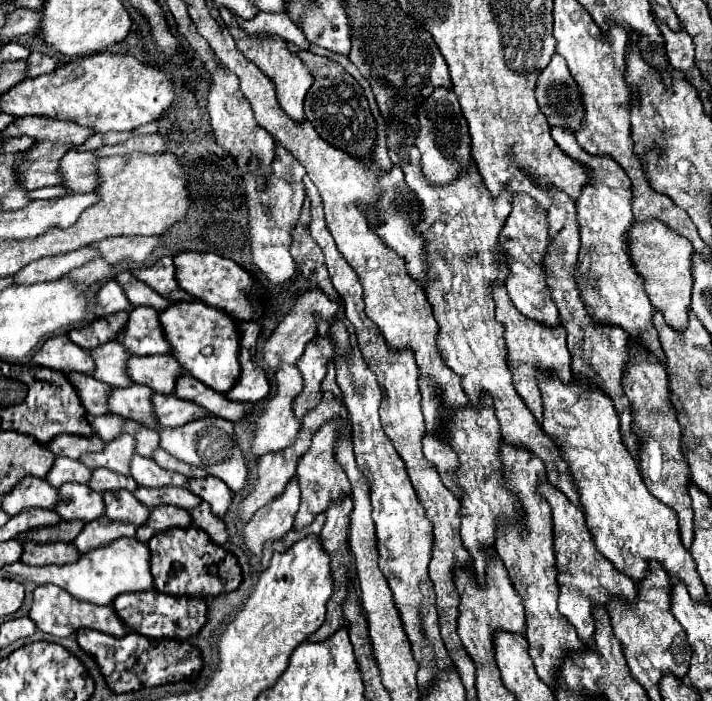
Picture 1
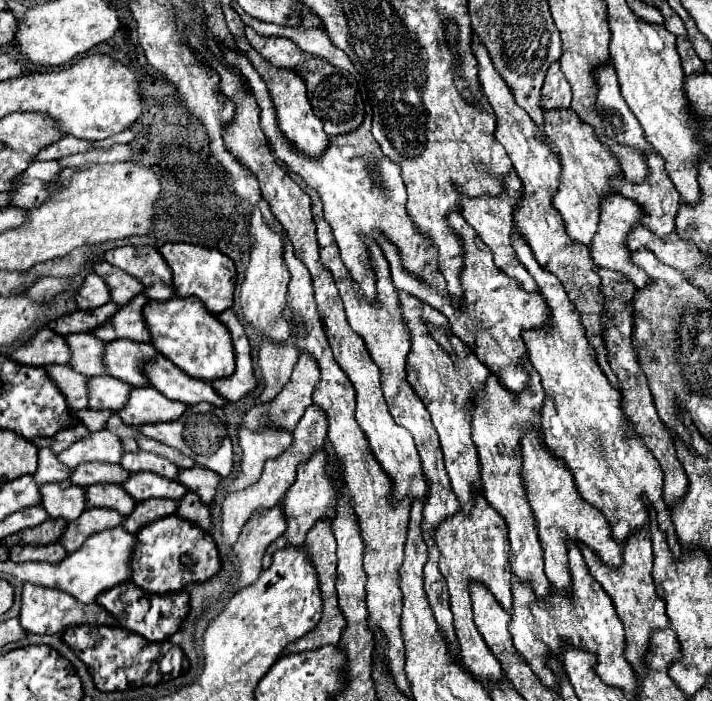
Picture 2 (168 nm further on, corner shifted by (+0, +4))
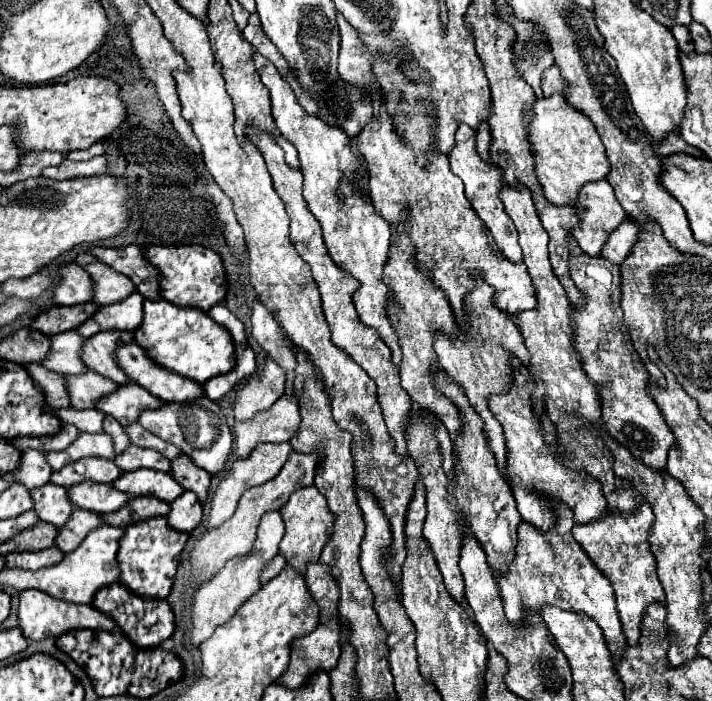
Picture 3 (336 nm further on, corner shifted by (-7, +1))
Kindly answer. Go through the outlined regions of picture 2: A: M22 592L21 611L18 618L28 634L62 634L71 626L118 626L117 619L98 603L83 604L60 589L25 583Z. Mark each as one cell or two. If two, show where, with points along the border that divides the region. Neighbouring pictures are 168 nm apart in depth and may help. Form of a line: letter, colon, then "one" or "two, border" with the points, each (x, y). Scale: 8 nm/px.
A: one

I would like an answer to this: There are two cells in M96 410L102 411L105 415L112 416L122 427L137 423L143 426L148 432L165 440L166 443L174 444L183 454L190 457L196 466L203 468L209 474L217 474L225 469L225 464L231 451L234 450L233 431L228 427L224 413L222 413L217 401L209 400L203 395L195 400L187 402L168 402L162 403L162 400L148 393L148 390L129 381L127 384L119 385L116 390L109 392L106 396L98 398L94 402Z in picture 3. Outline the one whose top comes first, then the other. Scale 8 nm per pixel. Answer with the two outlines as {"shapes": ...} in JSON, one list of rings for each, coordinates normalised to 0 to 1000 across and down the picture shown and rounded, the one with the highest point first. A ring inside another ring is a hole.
{"shapes":[[[[181,544],[178,548],[164,551],[163,556],[149,565],[138,568],[132,573],[132,581],[147,592],[157,593],[176,609],[192,603],[199,585],[225,582],[228,576],[228,571],[208,561],[208,556]]],[[[284,563],[274,571],[236,573],[229,575],[225,582],[199,585],[194,592],[192,605],[233,632],[249,636],[275,665],[299,678],[316,669],[317,658],[329,642],[327,615],[317,601],[305,572]]]]}

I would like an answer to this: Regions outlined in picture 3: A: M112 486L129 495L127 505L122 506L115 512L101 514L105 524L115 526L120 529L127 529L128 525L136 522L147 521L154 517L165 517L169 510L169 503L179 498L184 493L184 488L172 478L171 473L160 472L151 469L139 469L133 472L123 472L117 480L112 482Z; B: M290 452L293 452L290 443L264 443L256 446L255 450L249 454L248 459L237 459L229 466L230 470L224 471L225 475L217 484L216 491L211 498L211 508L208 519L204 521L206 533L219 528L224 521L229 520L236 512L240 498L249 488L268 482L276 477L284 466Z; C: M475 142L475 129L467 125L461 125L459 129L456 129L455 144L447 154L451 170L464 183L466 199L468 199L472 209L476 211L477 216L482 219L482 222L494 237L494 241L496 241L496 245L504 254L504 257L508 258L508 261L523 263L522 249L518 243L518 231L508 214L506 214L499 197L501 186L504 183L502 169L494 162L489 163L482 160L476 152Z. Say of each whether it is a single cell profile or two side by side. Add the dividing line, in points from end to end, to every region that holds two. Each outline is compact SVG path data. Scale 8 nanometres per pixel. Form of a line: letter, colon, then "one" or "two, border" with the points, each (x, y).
A: two, border (129, 497), (135, 495), (154, 495), (168, 503)
B: one
C: one

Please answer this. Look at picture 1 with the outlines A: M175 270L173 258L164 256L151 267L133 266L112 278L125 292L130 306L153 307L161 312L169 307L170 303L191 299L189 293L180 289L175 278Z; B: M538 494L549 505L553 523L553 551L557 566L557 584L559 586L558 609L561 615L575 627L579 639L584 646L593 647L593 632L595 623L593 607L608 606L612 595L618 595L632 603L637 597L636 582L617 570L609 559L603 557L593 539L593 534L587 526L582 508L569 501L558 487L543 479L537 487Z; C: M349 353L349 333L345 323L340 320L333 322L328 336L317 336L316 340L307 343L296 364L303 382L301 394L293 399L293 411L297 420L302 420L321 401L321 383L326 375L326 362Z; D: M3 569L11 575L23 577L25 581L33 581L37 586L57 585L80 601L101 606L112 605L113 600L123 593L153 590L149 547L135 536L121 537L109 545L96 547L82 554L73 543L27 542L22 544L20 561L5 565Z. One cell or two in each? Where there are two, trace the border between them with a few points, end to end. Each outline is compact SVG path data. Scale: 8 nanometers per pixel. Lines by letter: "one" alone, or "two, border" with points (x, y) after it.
A: two, border (127, 270), (149, 285), (170, 302)
B: one
C: one
D: two, border (81, 555), (72, 562), (65, 564), (32, 565), (20, 560)

